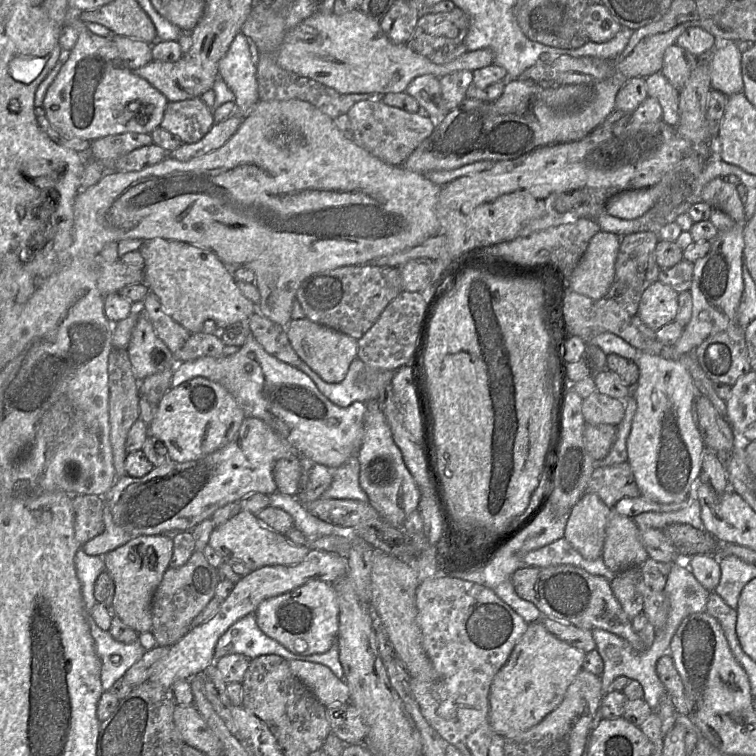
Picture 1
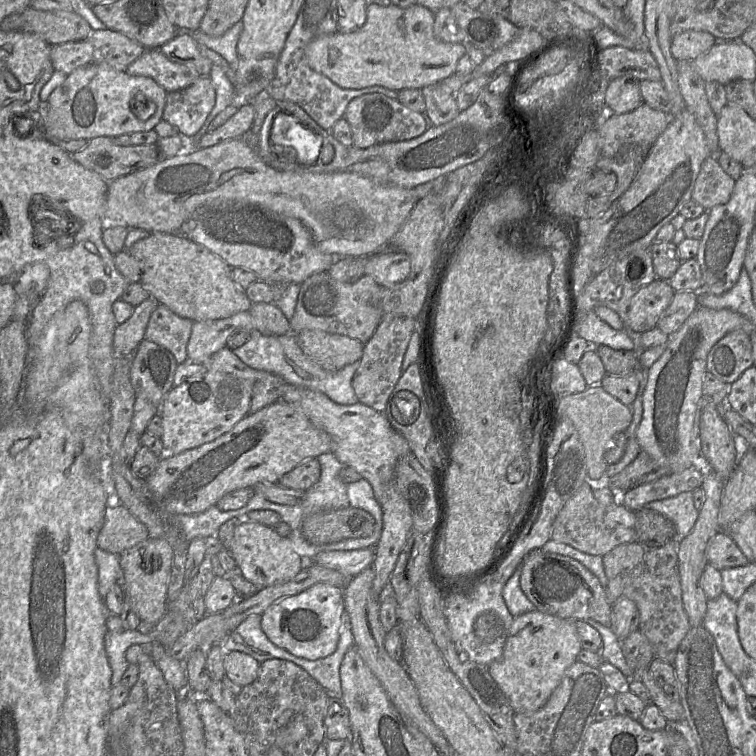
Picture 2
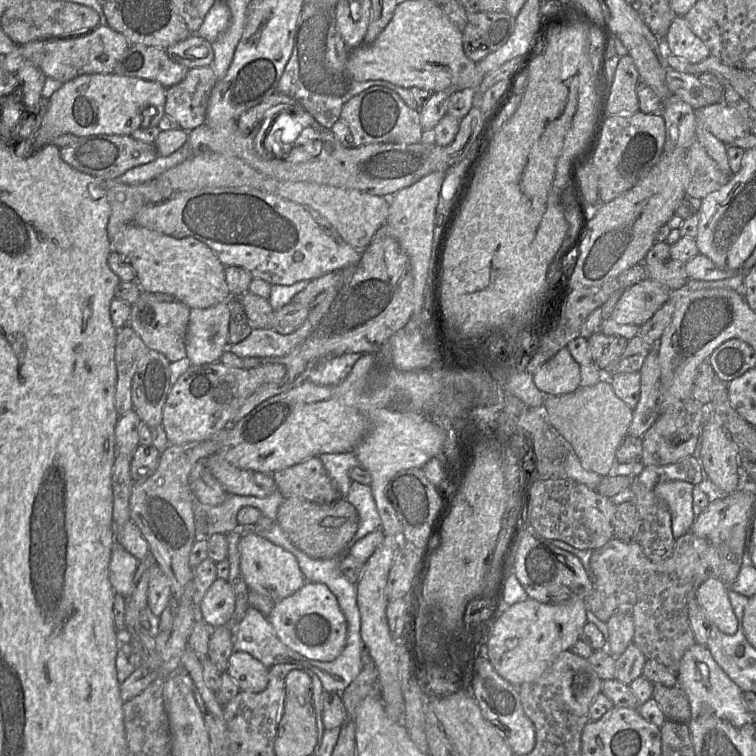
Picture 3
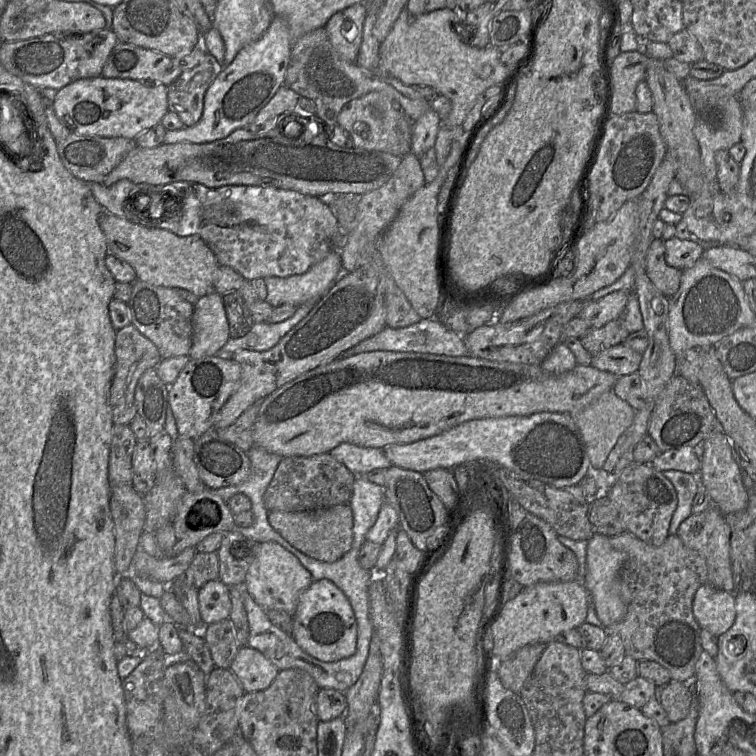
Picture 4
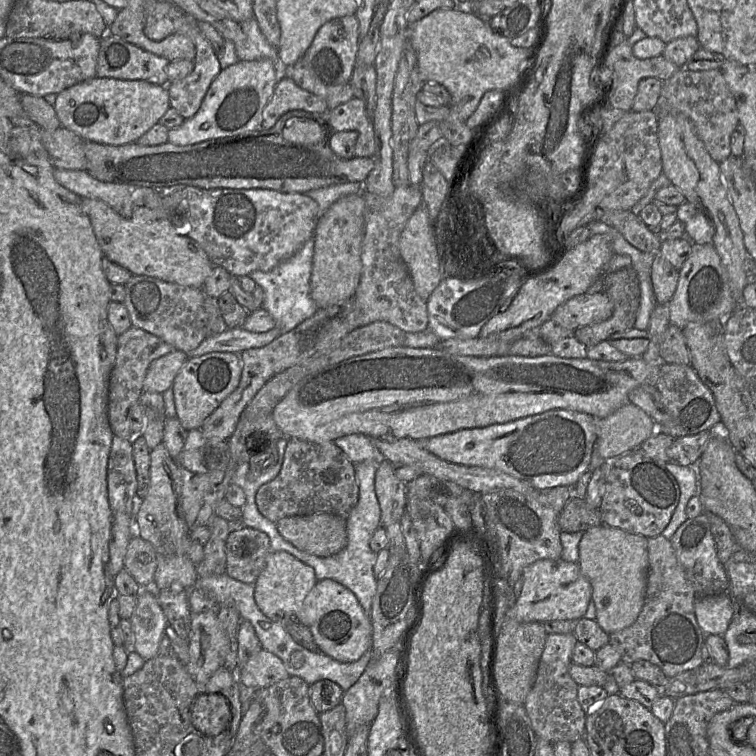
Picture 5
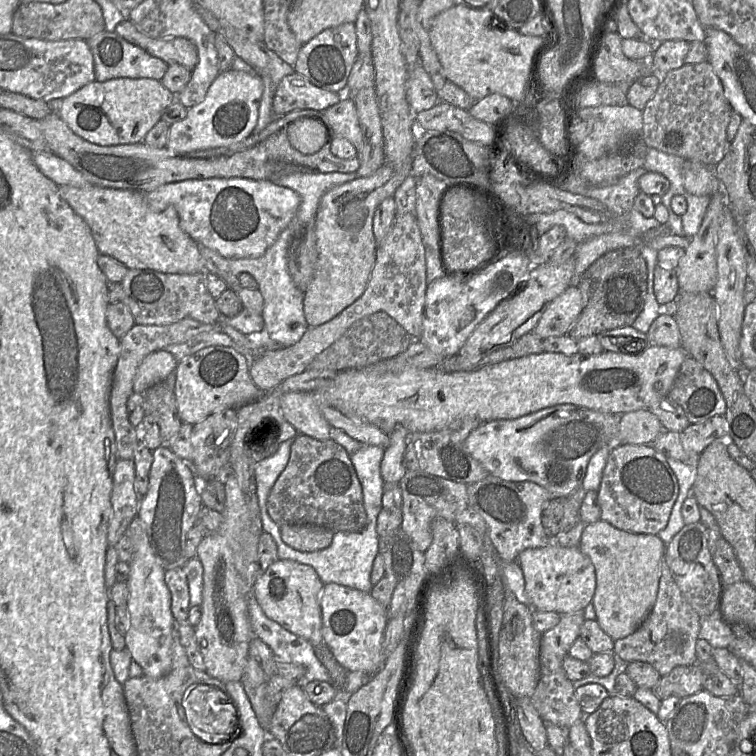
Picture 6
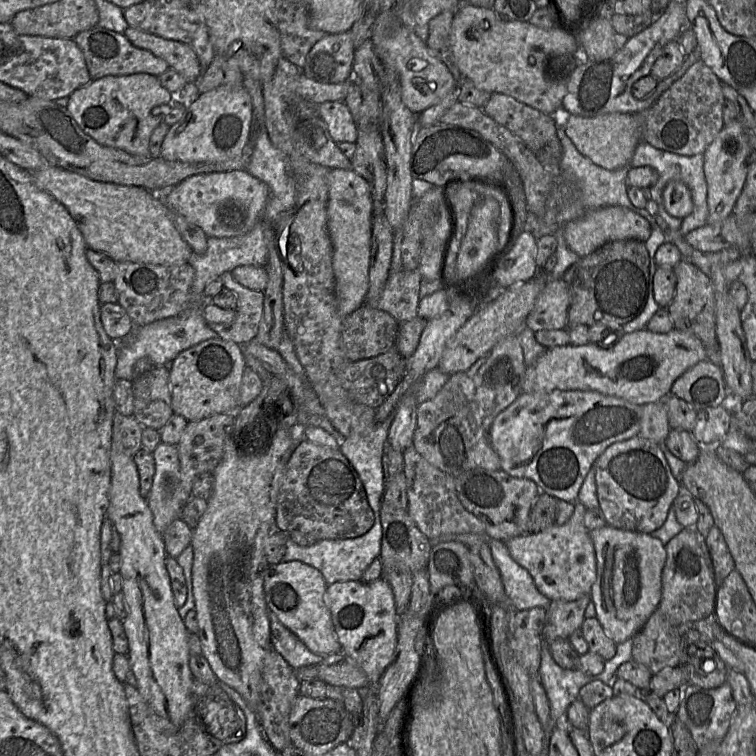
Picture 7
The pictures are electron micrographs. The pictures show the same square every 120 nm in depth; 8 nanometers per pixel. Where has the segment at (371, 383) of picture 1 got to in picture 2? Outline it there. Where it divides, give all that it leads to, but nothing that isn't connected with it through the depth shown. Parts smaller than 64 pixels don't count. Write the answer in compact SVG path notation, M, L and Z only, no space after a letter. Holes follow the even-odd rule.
M254 330L250 334L250 338L245 344L231 350L248 367L279 376L287 384L319 391L337 404L351 405L359 402L351 382L355 371L359 367L360 360L345 366L339 371L327 371L304 354L295 334L267 336L261 334L258 330Z

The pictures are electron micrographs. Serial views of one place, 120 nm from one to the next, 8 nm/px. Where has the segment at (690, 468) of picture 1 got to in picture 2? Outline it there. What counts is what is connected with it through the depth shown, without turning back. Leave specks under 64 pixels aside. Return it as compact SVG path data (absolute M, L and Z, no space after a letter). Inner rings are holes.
M698 306L678 330L668 335L663 354L647 370L642 419L636 430L637 441L642 451L658 464L665 464L671 472L695 467L701 451L700 433L695 437L694 421L699 407L702 409L707 355L718 340L737 329L750 335L755 326L735 311Z

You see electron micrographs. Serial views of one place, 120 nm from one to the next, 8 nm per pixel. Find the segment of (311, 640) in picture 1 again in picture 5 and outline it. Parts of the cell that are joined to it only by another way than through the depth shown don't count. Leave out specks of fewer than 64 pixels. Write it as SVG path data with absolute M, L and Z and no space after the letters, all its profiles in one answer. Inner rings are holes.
M332 579L317 581L304 600L309 629L319 651L343 663L357 661L372 647L372 624L355 594Z

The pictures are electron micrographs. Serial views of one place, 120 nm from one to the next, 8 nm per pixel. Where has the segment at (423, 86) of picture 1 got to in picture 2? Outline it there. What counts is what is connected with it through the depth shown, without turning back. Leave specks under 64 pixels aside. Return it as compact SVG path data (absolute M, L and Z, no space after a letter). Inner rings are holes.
M440 83L421 89L425 100L425 112L434 126L439 126L453 120L459 113L456 96L446 93Z

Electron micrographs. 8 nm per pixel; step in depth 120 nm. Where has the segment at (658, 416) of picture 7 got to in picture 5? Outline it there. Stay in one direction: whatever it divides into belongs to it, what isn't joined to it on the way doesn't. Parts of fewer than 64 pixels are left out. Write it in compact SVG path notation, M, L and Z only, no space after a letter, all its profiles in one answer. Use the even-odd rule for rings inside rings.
M628 402L609 416L596 420L596 448L603 459L637 450L654 433L654 420Z

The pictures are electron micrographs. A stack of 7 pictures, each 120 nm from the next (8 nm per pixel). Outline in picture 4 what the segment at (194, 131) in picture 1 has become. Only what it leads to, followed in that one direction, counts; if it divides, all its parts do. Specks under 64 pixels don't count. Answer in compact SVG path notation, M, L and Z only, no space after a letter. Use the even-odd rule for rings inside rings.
M206 52L199 65L184 71L168 85L168 111L177 114L184 126L194 126L199 122L205 93L223 68L213 55Z

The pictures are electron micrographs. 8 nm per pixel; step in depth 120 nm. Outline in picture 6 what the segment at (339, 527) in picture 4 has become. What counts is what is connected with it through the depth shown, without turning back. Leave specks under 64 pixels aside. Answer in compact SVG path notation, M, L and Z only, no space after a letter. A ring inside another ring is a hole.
M317 525L280 526L281 538L290 547L301 552L315 552L330 546L334 533Z

